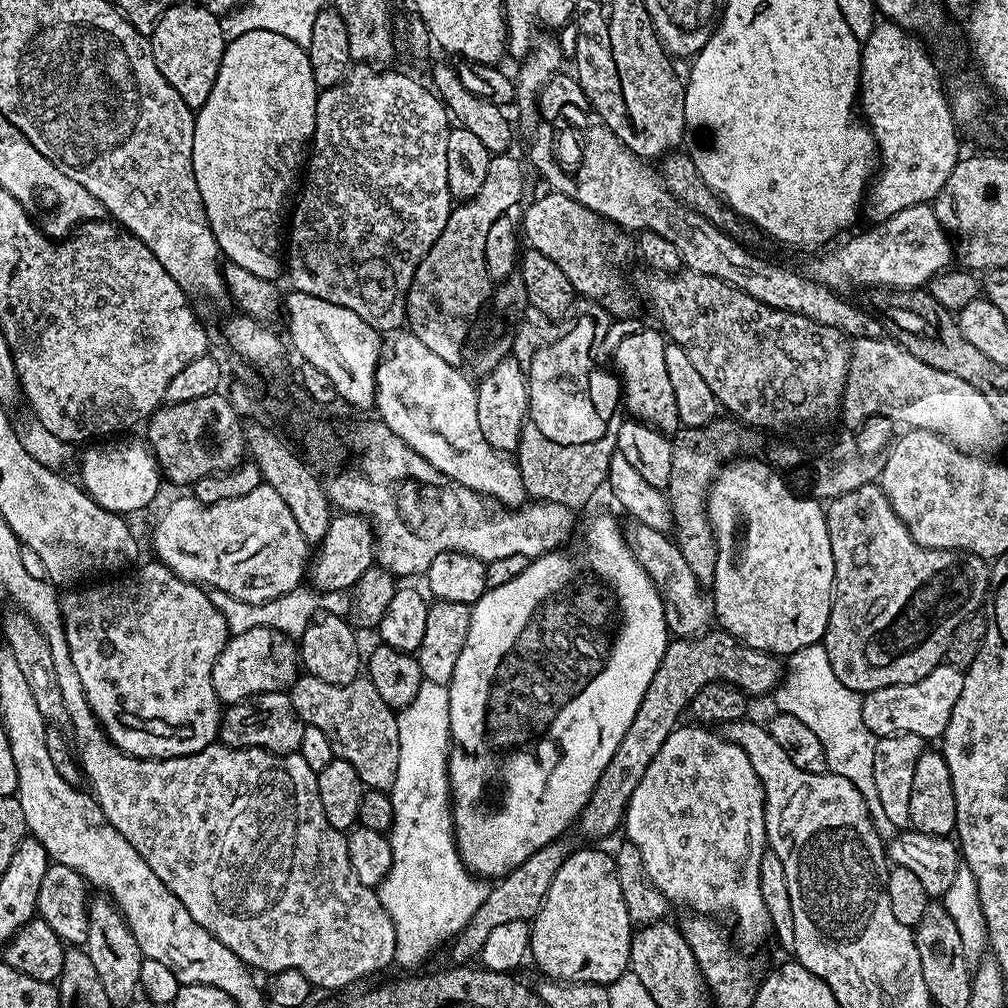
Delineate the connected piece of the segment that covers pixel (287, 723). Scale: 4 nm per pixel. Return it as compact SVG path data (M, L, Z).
M287 691L258 693L223 709L218 740L230 748L265 748L268 752L296 754L299 753L305 727Z

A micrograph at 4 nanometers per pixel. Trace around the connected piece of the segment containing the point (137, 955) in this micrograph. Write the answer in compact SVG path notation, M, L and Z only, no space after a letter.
M104 894L93 895L88 901L88 942L86 951L90 962L98 969L106 994L113 1006L126 1006L131 1000L137 999L140 988L140 971L145 956L138 946L138 938L130 930L124 915L116 905Z

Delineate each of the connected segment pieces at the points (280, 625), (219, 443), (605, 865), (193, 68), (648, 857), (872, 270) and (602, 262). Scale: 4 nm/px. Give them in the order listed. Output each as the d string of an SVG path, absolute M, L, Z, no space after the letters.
M301 584L294 590L288 591L286 595L271 599L270 602L260 604L242 602L233 595L216 589L213 589L208 596L210 602L218 607L219 612L226 618L231 635L246 632L252 628L270 627L282 631L293 640L298 640L319 613L332 613L336 617L346 618L351 615L352 611L352 598L349 591L321 592L306 584Z
M219 391L193 401L178 402L177 404L165 403L148 417L146 427L148 427L146 443L152 449L153 455L156 456L163 479L167 483L169 480L172 484L194 486L202 478L216 476L220 472L229 472L232 468L245 463L244 424L241 417L236 415L227 395L221 394Z
M577 847L562 862L558 874L554 874L554 882L550 882L550 890L542 902L535 920L531 921L532 947L531 963L536 963L544 971L549 980L558 980L570 984L612 984L623 972L629 971L628 959L632 945L634 925L626 910L626 902L622 898L622 886L618 886L616 861L611 855L599 852L599 847Z
M178 2L161 14L156 29L150 33L154 62L162 70L162 78L182 94L182 102L199 110L210 98L214 78L218 78L218 66L222 62L225 39L220 25L221 17L194 2Z
M700 726L692 736L683 736L682 732L677 730L668 736L662 750L654 754L654 762L646 766L646 774L642 774L642 782L638 782L638 790L634 790L624 811L622 832L628 835L627 843L638 846L650 882L668 901L696 914L729 912L736 919L741 942L756 948L772 932L760 889L762 854L769 851L762 782L742 746L720 734L711 736L711 731Z
M931 203L927 204L915 204L914 206L910 206L906 210L898 210L898 214L894 214L890 218L886 218L885 220L873 223L872 228L868 228L865 232L860 232L857 234L853 240L848 240L845 242L841 248L836 248L833 252L828 252L824 257L821 258L820 261L817 262L816 265L813 266L812 272L810 271L811 279L814 279L819 284L824 284L825 287L831 288L833 290L844 290L840 288L864 288L863 290L895 290L897 288L924 288L927 285L928 281L932 279L933 276L940 275L941 272L945 271L949 267L948 263L953 263L954 260L954 244L950 239L947 232L945 232L944 228L938 222L938 218L934 214L934 210L932 209Z
M552 190L552 193L546 194L538 199L536 199L524 212L524 216L522 218L522 222L520 221L520 228L525 238L525 241L529 244L529 247L534 248L542 252L542 254L546 255L546 258L551 258L559 267L562 269L562 274L566 276L566 278L570 279L570 284L572 286L573 291L580 295L582 294L584 297L600 304L608 313L612 314L614 318L630 318L633 317L637 312L635 312L638 308L639 299L633 294L631 283L626 282L625 278L622 276L620 272L620 268L627 262L630 252L634 250L634 244L632 244L629 239L631 237L621 228L617 227L616 224L613 224L610 220L605 220L600 216L599 213L593 212L588 207L583 207L576 199L572 196L567 196L562 190Z

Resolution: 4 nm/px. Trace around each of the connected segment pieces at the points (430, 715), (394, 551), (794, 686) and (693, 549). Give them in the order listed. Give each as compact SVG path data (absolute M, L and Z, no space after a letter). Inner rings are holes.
M425 680L414 702L399 709L398 722L398 778L391 790L394 806L392 831L387 833L392 851L392 864L388 877L380 883L378 895L390 922L394 922L396 939L395 963L408 970L416 970L420 963L439 944L447 945L452 937L462 931L466 922L474 918L474 910L482 906L490 887L489 881L477 878L460 861L456 849L456 835L452 833L452 787L448 781L448 750L452 746L450 734L450 694L447 684Z
M375 422L376 424L364 424L360 428L360 437L356 440L356 448L360 451L360 461L357 462L356 468L352 468L349 472L347 470L340 470L335 473L331 478L332 481L327 481L326 487L328 489L328 502L332 505L333 509L339 510L341 513L353 512L354 514L358 514L359 516L363 516L367 518L371 525L373 532L376 533L376 560L378 561L379 567L388 569L389 572L392 573L393 576L397 578L403 578L403 576L416 576L419 574L427 573L428 567L430 566L430 562L434 562L434 558L438 558L438 554L446 554L447 552L465 552L466 554L470 554L474 558L478 558L482 561L490 561L497 560L498 558L510 558L510 554L522 554L523 556L529 558L535 558L537 556L543 556L545 552L551 552L553 550L559 549L561 546L564 546L564 543L568 540L568 535L572 532L572 516L574 516L573 509L567 508L566 506L556 505L556 504L547 504L541 502L525 502L519 507L516 506L493 506L485 497L480 496L474 490L470 490L466 486L462 486L462 482L454 482L450 477L446 474L442 474L438 471L434 466L430 466L430 462L426 462L426 458L422 458L422 454L418 454L414 450L410 450L410 446L406 446L406 442L402 442L402 438L398 438L398 434L394 434L394 430L390 430L390 426L386 426L383 422Z
M823 643L811 644L792 653L786 666L787 672L780 684L776 686L772 696L777 704L775 707L786 714L794 714L794 718L798 718L798 722L810 726L810 730L814 730L814 734L818 734L818 742L822 742L822 750L826 750L828 771L835 776L846 778L846 782L854 782L854 786L862 794L872 817L883 817L882 802L878 802L878 790L874 786L874 746L877 737L872 735L866 722L862 722L861 695L838 681L838 676L834 674L833 666L830 664L829 655L826 654Z
M717 418L706 426L681 427L671 437L674 462L670 465L666 495L672 511L674 539L682 550L682 558L690 562L690 570L694 570L701 586L711 585L716 569L716 533L706 511L708 489L725 464L745 454L755 453L752 451L756 448L757 433L749 425L735 418L724 419L728 420Z

